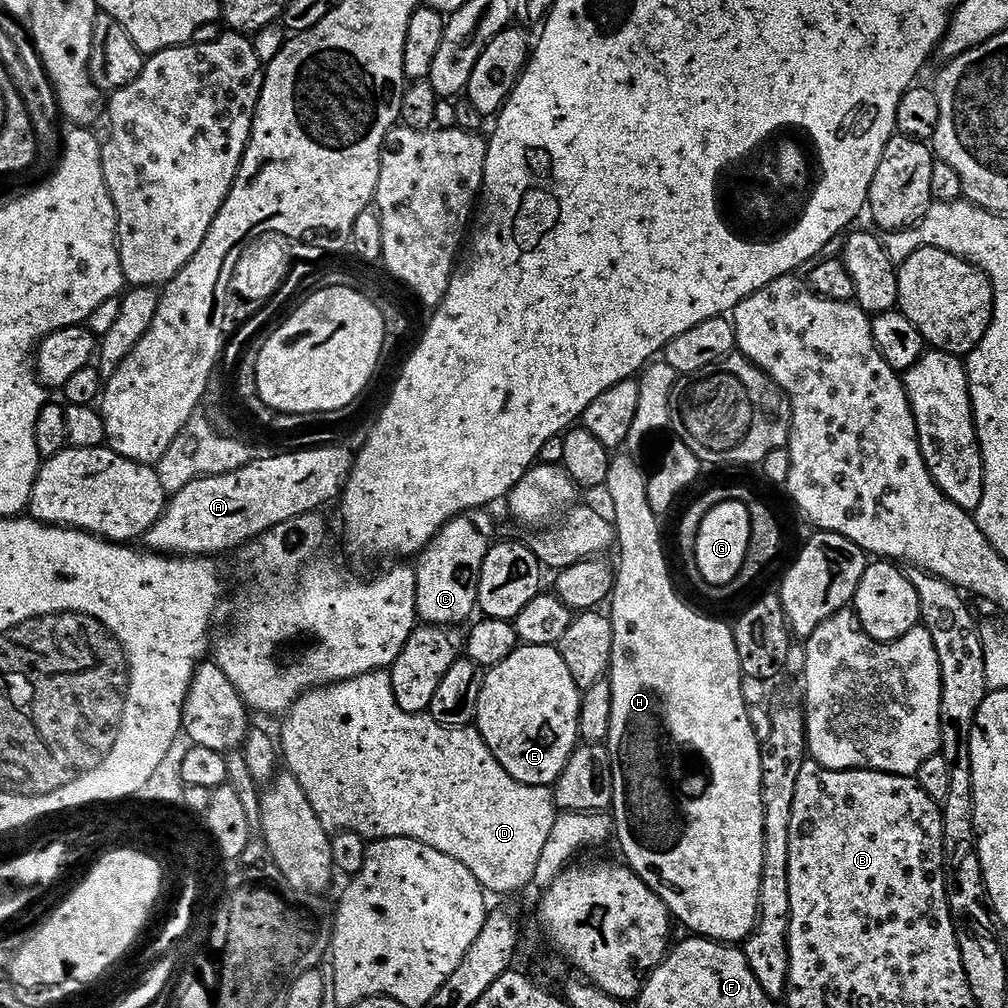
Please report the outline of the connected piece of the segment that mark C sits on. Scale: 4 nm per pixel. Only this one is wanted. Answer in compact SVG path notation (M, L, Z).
M469 508L467 512L459 512L448 520L444 527L436 533L431 544L423 553L420 568L416 573L416 611L419 619L428 626L449 626L448 624L460 624L473 611L478 608L478 588L475 583L468 581L468 575L479 573L482 562L486 562L486 554L492 549L497 539L496 524L488 510Z

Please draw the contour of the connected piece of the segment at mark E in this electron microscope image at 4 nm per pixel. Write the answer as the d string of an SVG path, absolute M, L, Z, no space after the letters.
M524 644L517 647L501 664L487 669L478 689L480 692L476 703L474 727L480 732L494 758L498 758L506 774L510 774L510 778L518 782L533 784L539 788L555 785L582 740L582 689L574 674L570 674L570 666L566 666L559 647L551 644Z

